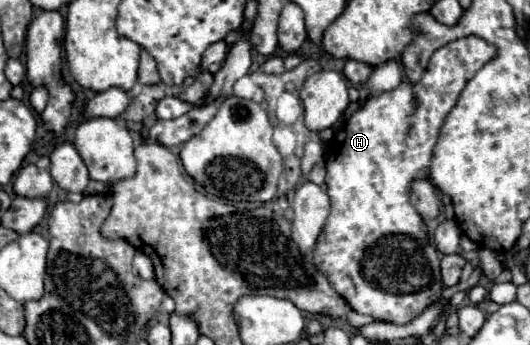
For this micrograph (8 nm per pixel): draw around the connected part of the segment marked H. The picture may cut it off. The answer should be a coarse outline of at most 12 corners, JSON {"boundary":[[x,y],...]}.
{"boundary":[[497,47],[433,53],[327,143],[313,261],[395,325],[443,291],[409,201]]}

